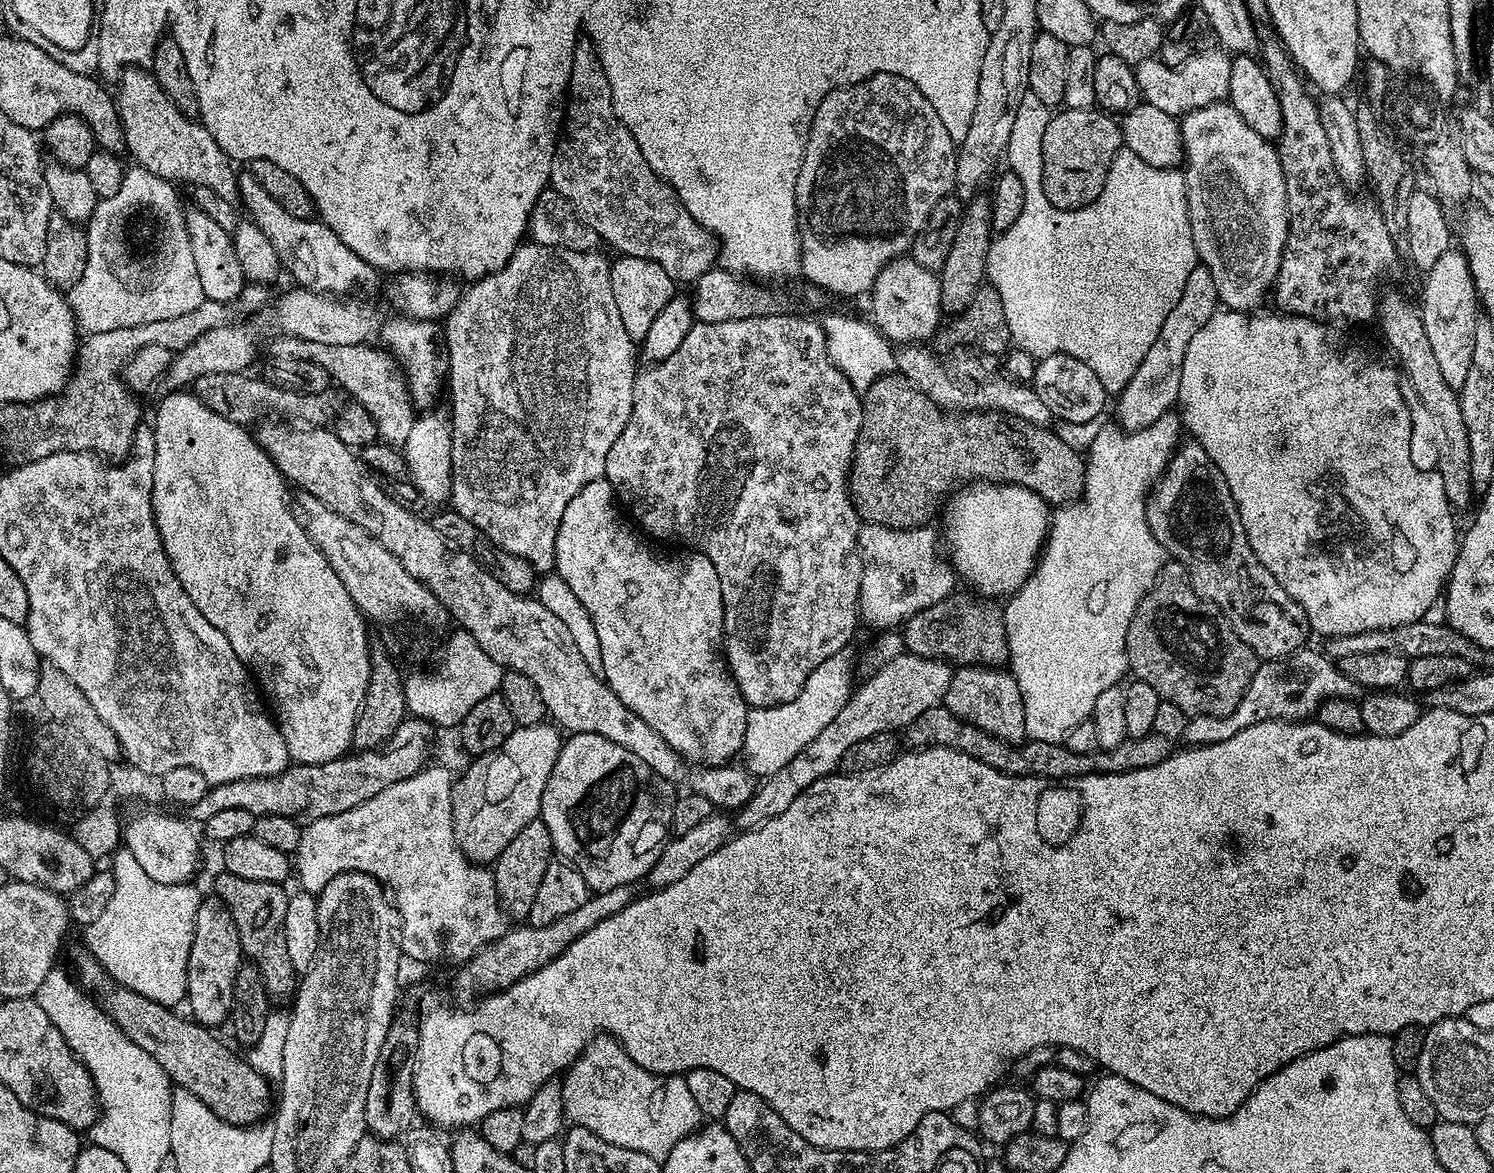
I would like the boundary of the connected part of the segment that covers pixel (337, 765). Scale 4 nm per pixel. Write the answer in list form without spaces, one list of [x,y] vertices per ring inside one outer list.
[[[406,718],[394,730],[394,734],[379,748],[365,752],[353,751],[321,764],[293,763],[284,772],[266,778],[246,778],[229,784],[214,784],[209,787],[196,804],[191,805],[190,812],[200,822],[214,818],[222,810],[246,810],[252,816],[279,814],[290,818],[303,826],[318,818],[330,818],[362,802],[370,802],[374,794],[382,794],[386,786],[402,782],[429,763],[428,751],[432,748],[432,724],[428,720]]]

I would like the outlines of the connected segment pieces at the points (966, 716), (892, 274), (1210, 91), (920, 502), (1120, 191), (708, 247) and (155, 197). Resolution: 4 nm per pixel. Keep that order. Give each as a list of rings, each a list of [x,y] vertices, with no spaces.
[[[957,667],[942,704],[950,710],[950,714],[994,734],[994,738],[1004,740],[1007,744],[1021,743],[1028,736],[1022,690],[1016,677],[1004,668]]]
[[[911,258],[892,260],[887,264],[874,282],[870,299],[872,299],[871,323],[896,346],[927,342],[932,327],[942,322],[940,277],[937,273],[918,266],[918,262]]]
[[[1217,46],[1190,58],[1176,68],[1166,66],[1159,58],[1135,65],[1136,81],[1143,103],[1158,106],[1158,110],[1166,110],[1166,114],[1182,118],[1188,112],[1227,101],[1231,65],[1232,56],[1223,47]]]
[[[889,374],[880,376],[869,388],[863,389],[862,403],[864,413],[862,414],[862,426],[858,434],[858,442],[854,446],[852,455],[852,468],[848,471],[848,494],[852,497],[852,505],[856,507],[856,513],[860,515],[861,521],[870,524],[881,524],[887,528],[923,528],[930,520],[938,516],[945,507],[946,501],[957,491],[958,486],[967,486],[973,482],[1003,482],[1006,484],[1020,484],[1024,488],[1043,498],[1049,506],[1067,506],[1074,500],[1080,499],[1084,494],[1084,466],[1085,457],[1075,452],[1066,442],[1062,442],[1059,434],[1052,430],[1045,430],[1042,438],[1036,438],[1032,434],[1024,434],[1020,430],[1009,430],[1009,432],[990,432],[990,424],[984,424],[982,420],[973,422],[972,419],[961,415],[959,420],[947,420],[945,413],[936,404],[932,403],[917,389],[910,381],[901,374]]]
[[[1126,146],[1121,147],[1116,153],[1114,162],[1108,171],[1108,177],[1104,183],[1102,194],[1093,204],[1087,204],[1084,208],[1068,210],[1063,213],[1060,224],[1056,224],[1054,209],[1050,201],[1046,198],[1044,187],[1042,186],[1042,162],[1039,155],[1032,156],[1012,156],[1006,160],[1007,167],[1018,178],[1022,178],[1022,186],[1026,190],[1026,206],[1024,212],[1018,214],[1018,222],[1010,226],[1010,230],[999,233],[989,243],[988,246],[988,271],[987,281],[991,287],[998,290],[998,298],[1002,298],[1002,310],[1006,310],[1006,326],[1012,332],[1012,341],[1021,353],[1036,356],[1037,361],[1046,359],[1050,354],[1070,354],[1070,358],[1078,358],[1078,362],[1086,362],[1094,374],[1098,374],[1098,382],[1109,394],[1119,394],[1128,382],[1132,379],[1138,366],[1142,365],[1142,360],[1150,351],[1150,346],[1158,338],[1158,332],[1162,324],[1170,315],[1170,310],[1174,310],[1178,300],[1182,297],[1186,281],[1189,275],[1198,264],[1196,258],[1196,247],[1194,246],[1194,234],[1190,230],[1190,214],[1188,213],[1188,198],[1186,196],[1186,182],[1183,171],[1179,167],[1159,168],[1150,166],[1150,162],[1142,162],[1138,154],[1134,154]]]
[[[591,39],[579,41],[572,59],[572,73],[568,79],[566,97],[566,115],[562,121],[562,135],[556,141],[556,153],[552,159],[552,179],[550,188],[569,200],[573,210],[592,227],[605,245],[617,248],[617,253],[634,258],[650,258],[650,262],[658,262],[666,274],[674,282],[689,280],[698,281],[718,264],[718,240],[707,228],[704,228],[684,209],[676,192],[663,178],[650,167],[646,158],[642,158],[642,150],[638,150],[638,142],[634,142],[634,134],[626,130],[626,126],[612,109],[612,87],[600,55]]]
[[[132,166],[125,171],[118,194],[97,203],[91,220],[86,224],[86,271],[66,292],[81,333],[117,330],[177,317],[197,309],[204,300],[202,282],[198,278],[198,269],[194,267],[190,234],[186,230],[186,212],[180,209],[180,196],[172,188],[175,188],[173,181],[158,178],[145,168]]]

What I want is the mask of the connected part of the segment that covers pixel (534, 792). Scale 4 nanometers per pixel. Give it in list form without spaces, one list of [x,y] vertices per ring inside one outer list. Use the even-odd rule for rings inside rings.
[[[555,723],[516,727],[493,752],[475,757],[452,785],[452,821],[456,842],[474,864],[491,865],[510,846],[514,834],[537,819],[542,790],[560,753],[562,732]]]

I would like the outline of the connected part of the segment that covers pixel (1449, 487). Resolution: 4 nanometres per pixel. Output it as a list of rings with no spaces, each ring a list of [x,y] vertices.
[[[1388,292],[1385,296],[1383,293],[1378,300],[1379,320],[1380,328],[1384,331],[1385,342],[1396,351],[1396,356],[1400,359],[1401,365],[1399,364],[1399,367],[1402,369],[1402,376],[1406,381],[1407,387],[1410,392],[1410,387],[1412,387],[1412,392],[1416,395],[1417,402],[1424,407],[1424,412],[1428,415],[1429,422],[1432,423],[1432,444],[1436,447],[1436,464],[1434,464],[1434,468],[1442,478],[1449,504],[1452,505],[1453,509],[1460,510],[1460,508],[1466,507],[1471,502],[1472,496],[1474,496],[1474,489],[1470,474],[1469,439],[1466,425],[1462,422],[1462,408],[1459,406],[1460,398],[1457,389],[1452,388],[1450,382],[1446,382],[1446,378],[1442,378],[1442,369],[1438,367],[1438,361],[1434,358],[1434,349],[1430,346],[1430,338],[1426,338],[1426,326],[1419,307],[1412,308],[1411,302],[1400,292]]]

